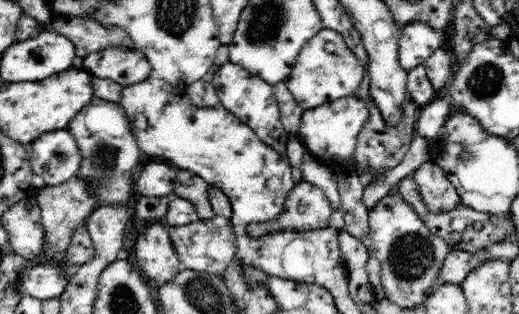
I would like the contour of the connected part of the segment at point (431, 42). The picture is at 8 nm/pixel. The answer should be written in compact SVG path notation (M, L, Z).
M411 21L401 28L399 39L400 66L408 71L420 65L432 55L436 48L443 45L442 31L426 25L426 23Z

